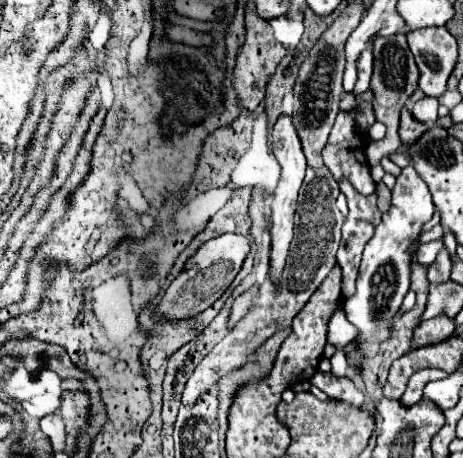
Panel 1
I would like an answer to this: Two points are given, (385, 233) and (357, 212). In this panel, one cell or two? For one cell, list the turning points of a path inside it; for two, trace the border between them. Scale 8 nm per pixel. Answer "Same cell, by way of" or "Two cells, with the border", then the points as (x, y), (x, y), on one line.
Two cells, with the border (344, 299), (355, 295), (355, 282), (359, 275), (363, 250), (368, 241), (373, 237), (375, 228), (381, 222), (383, 211)

